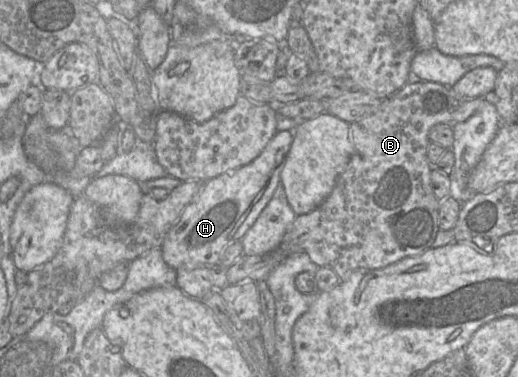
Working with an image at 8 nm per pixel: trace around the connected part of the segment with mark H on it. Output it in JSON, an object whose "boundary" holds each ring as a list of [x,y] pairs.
{"boundary":[[[293,131],[277,132],[252,162],[204,182],[160,247],[163,260],[169,267],[177,270],[180,267],[218,264],[223,250],[241,240],[271,200],[280,183],[280,174],[293,138]]]}

